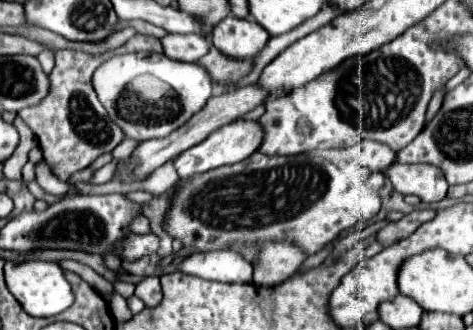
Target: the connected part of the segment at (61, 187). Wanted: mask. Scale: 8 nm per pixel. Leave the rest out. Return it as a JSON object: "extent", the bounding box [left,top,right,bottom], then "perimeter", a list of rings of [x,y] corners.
{"extent":[36,162,70,196],"perimeter":[[[42,162],[36,164],[36,180],[38,180],[38,184],[40,184],[46,192],[50,192],[50,194],[54,194],[54,196],[64,196],[64,194],[68,194],[70,184],[68,184],[68,182],[60,182],[54,174],[42,170],[40,164],[42,164]]]}

